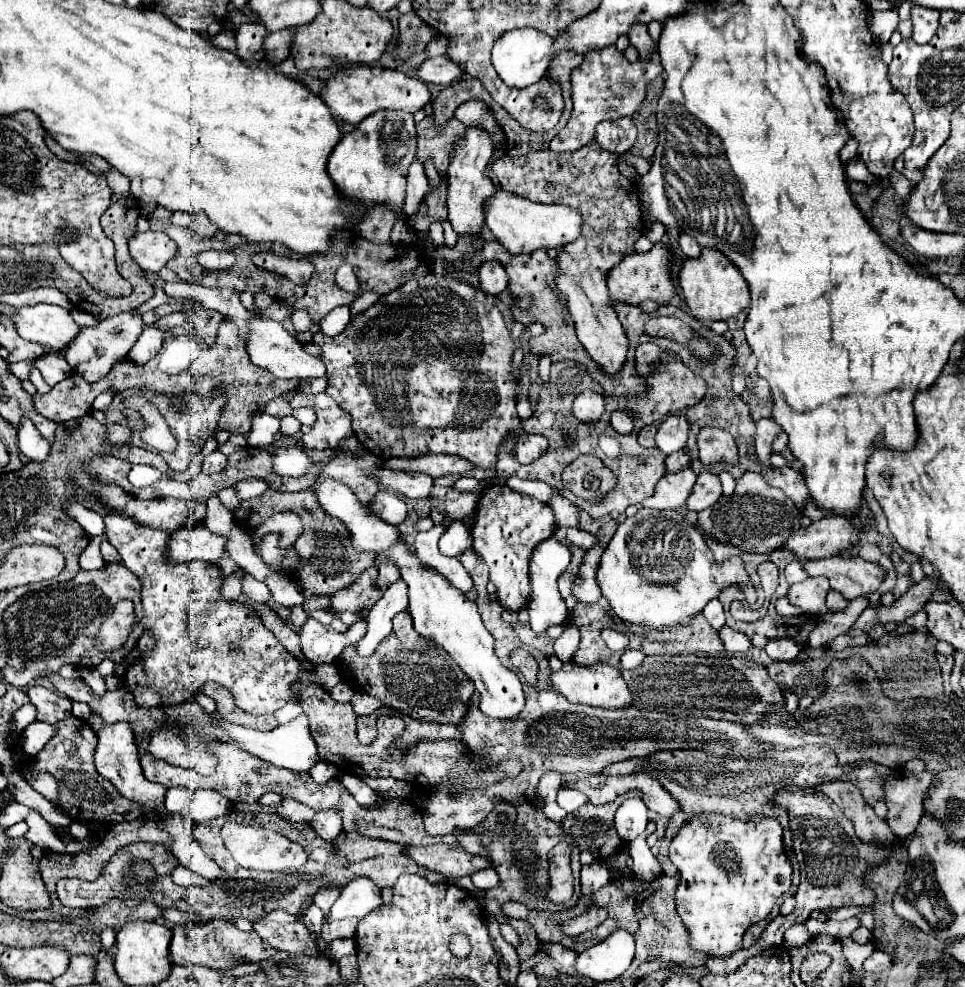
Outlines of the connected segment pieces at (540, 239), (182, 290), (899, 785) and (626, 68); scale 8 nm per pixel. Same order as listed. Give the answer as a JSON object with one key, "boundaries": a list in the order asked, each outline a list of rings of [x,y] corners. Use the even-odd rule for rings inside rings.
{"boundaries":[[[[497,190],[495,196],[487,200],[485,226],[511,254],[527,254],[539,248],[561,248],[573,242],[581,230],[581,214],[565,204],[539,204],[513,192]]],[[[167,282],[163,286],[165,294],[169,298],[191,298],[197,300],[201,306],[209,310],[217,310],[223,318],[231,320],[239,328],[239,336],[247,340],[249,334],[249,322],[255,318],[255,314],[239,302],[239,292],[233,288],[205,288],[199,284],[189,284],[189,282],[177,282],[171,284]]],[[[921,772],[919,776],[899,776],[887,780],[887,784],[883,784],[883,792],[885,792],[885,802],[887,802],[887,824],[893,830],[895,836],[899,838],[907,838],[919,818],[921,818],[921,804],[923,798],[931,786],[933,780],[933,772]]],[[[607,46],[607,48],[585,54],[583,64],[571,72],[571,84],[573,84],[571,118],[567,126],[551,140],[549,148],[557,153],[575,152],[595,140],[595,126],[599,122],[633,116],[645,100],[647,82],[651,82],[651,78],[657,76],[659,70],[661,66],[653,62],[629,64],[615,46]]]]}

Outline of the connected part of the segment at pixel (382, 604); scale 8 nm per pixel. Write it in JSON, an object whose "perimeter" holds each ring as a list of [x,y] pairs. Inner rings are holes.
{"perimeter":[[[399,578],[391,588],[381,596],[381,600],[371,608],[367,622],[369,630],[359,640],[357,652],[359,656],[371,656],[375,646],[391,632],[391,620],[395,614],[407,610],[407,584],[403,584],[403,578]]]}

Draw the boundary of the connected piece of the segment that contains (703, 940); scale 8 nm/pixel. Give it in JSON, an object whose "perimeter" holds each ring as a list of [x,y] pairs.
{"perimeter":[[[699,812],[671,840],[669,858],[681,874],[675,894],[677,914],[691,934],[691,946],[707,952],[709,956],[725,958],[739,950],[745,930],[751,924],[765,920],[777,898],[791,886],[791,864],[785,854],[783,828],[777,816],[751,816],[747,820],[739,820],[723,814]]]}

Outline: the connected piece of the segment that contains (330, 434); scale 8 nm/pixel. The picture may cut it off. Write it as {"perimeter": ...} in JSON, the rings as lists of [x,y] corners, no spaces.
{"perimeter":[[[296,394],[290,404],[292,408],[310,407],[317,414],[317,422],[311,427],[311,432],[301,438],[303,446],[309,450],[337,448],[339,440],[351,434],[351,420],[347,412],[327,394]]]}

